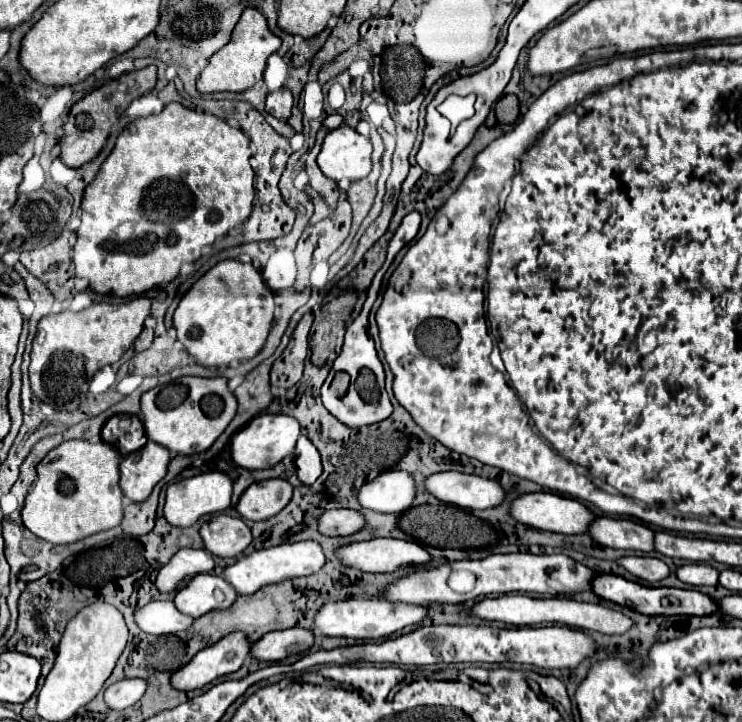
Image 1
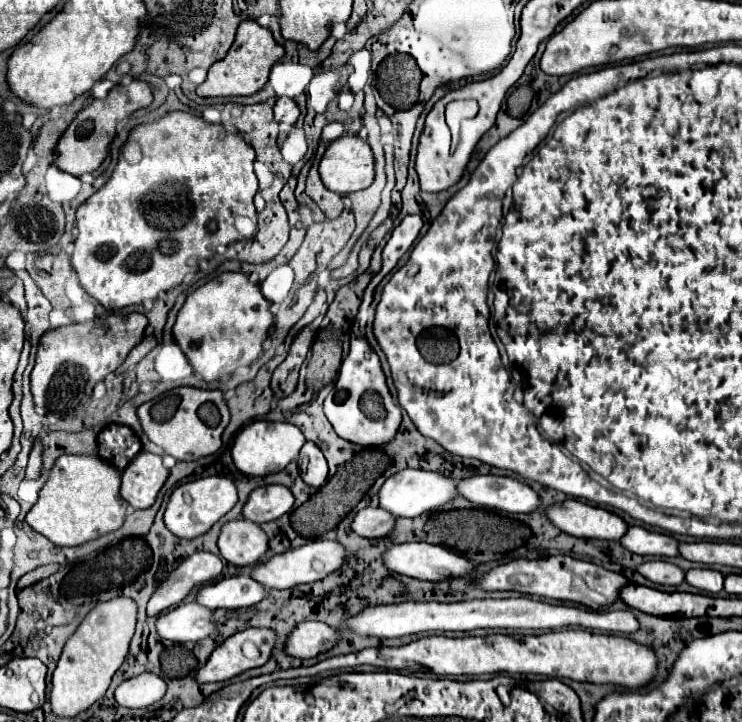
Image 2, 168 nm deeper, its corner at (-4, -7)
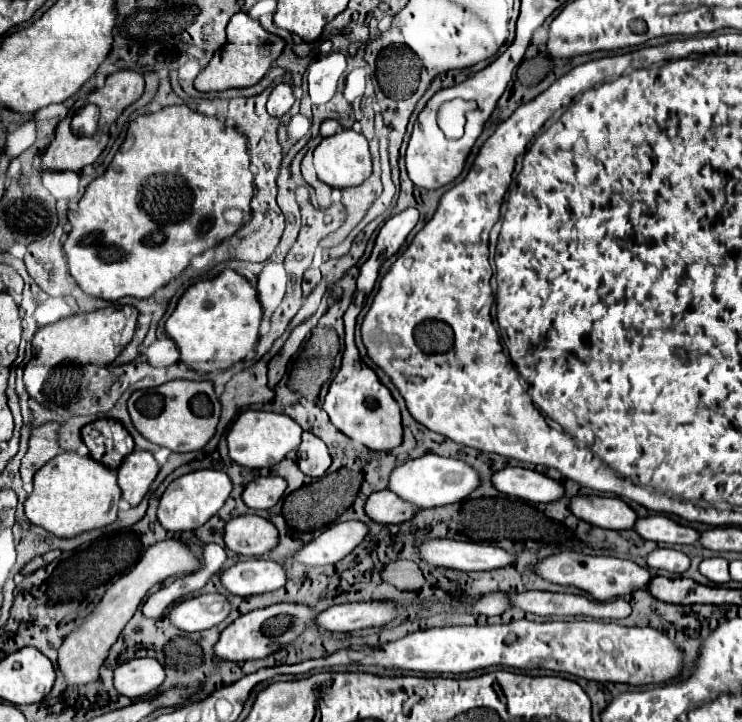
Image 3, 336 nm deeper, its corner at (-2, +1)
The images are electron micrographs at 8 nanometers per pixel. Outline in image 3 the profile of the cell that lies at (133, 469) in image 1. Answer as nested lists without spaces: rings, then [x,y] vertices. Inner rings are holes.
[[[134,449],[118,469],[118,485],[122,489],[122,497],[136,507],[148,493],[158,471],[160,465],[150,451]]]

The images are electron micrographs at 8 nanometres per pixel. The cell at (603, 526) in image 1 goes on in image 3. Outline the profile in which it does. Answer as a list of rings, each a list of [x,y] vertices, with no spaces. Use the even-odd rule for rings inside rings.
[[[650,515],[644,519],[638,519],[634,525],[634,531],[648,541],[656,543],[668,543],[668,545],[692,545],[698,541],[700,533],[692,527],[678,525],[666,515]]]

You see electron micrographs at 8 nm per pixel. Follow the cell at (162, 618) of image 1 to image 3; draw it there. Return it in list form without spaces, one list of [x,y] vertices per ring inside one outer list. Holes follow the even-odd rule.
[[[200,595],[190,597],[180,603],[176,603],[168,619],[174,627],[180,631],[206,631],[214,625],[218,625],[222,619],[226,619],[230,613],[230,603],[222,595]]]

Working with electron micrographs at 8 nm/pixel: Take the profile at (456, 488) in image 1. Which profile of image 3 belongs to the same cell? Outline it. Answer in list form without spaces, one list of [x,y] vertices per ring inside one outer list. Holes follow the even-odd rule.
[[[504,467],[492,473],[490,481],[500,493],[530,503],[550,503],[564,495],[562,483],[524,467]]]

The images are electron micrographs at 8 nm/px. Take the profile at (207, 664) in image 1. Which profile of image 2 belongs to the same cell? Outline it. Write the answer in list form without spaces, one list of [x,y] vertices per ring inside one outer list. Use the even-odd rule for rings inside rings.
[[[244,629],[228,637],[212,651],[206,665],[196,673],[198,683],[228,681],[252,667],[262,667],[276,645],[272,629]]]

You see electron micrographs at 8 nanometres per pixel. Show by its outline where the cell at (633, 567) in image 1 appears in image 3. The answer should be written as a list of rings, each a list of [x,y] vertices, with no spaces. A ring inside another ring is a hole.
[[[656,549],[648,555],[648,567],[682,575],[690,567],[690,559],[676,549]]]

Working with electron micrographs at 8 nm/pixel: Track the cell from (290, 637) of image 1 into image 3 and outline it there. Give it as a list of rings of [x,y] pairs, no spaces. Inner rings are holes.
[[[350,603],[322,611],[316,617],[316,625],[330,633],[350,633],[364,627],[382,627],[394,617],[394,603]]]

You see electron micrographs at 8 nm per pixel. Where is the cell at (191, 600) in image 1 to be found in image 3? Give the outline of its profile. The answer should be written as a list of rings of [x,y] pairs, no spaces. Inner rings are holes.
[[[254,559],[222,571],[220,583],[232,595],[262,595],[280,589],[286,583],[286,571],[274,561]]]

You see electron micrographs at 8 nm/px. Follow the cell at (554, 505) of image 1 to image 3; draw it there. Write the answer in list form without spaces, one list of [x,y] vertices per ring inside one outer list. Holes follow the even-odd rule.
[[[576,495],[570,499],[570,511],[578,519],[602,529],[632,529],[636,523],[636,513],[620,497]]]

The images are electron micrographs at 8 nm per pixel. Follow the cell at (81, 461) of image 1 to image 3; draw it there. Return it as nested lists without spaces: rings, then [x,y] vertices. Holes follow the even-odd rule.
[[[62,453],[50,461],[50,465],[38,469],[34,475],[34,491],[24,501],[26,517],[30,523],[44,527],[56,537],[74,537],[84,531],[106,527],[116,521],[120,501],[120,487],[116,483],[116,471],[82,457],[78,453]]]

